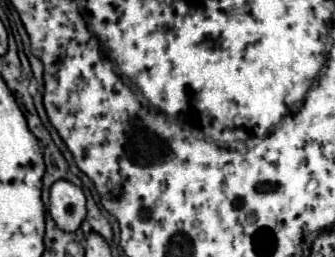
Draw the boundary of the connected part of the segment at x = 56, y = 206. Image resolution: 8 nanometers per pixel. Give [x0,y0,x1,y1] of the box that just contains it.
[48,180,86,232]

